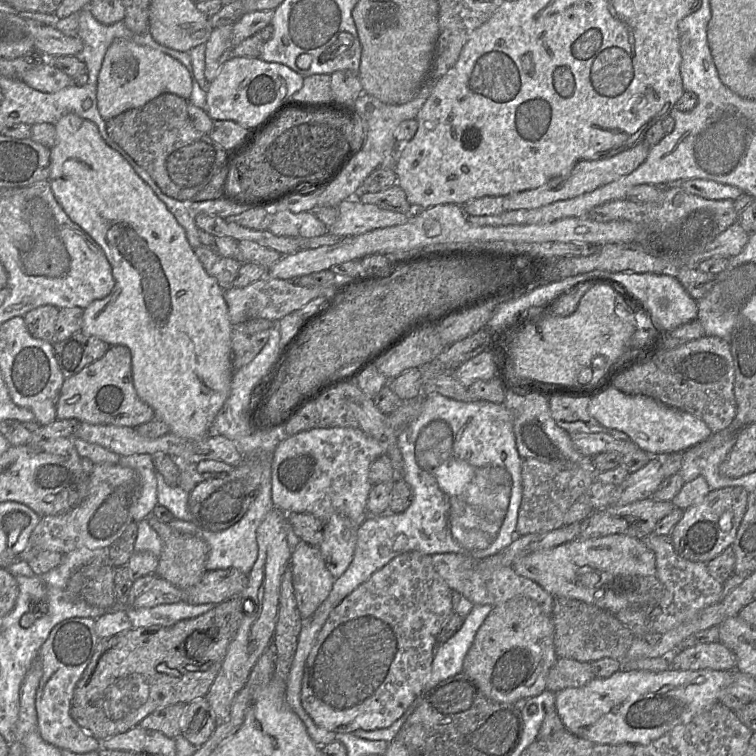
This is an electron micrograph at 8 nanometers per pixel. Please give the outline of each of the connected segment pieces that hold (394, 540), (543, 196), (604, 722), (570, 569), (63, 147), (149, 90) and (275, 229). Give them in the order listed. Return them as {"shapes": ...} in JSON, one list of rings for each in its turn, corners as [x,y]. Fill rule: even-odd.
{"shapes":[[[[440,394],[424,396],[420,415],[401,432],[398,447],[403,457],[403,480],[413,491],[410,506],[401,513],[387,512],[380,516],[368,516],[358,528],[354,557],[346,571],[335,579],[331,592],[315,612],[303,619],[297,648],[287,679],[286,703],[303,721],[307,733],[315,744],[325,746],[335,740],[336,734],[318,727],[301,704],[301,688],[304,667],[317,635],[333,609],[366,582],[376,571],[392,559],[409,551],[428,555],[457,553],[481,559],[499,553],[516,538],[516,523],[522,501],[522,457],[516,448],[513,414],[504,404],[489,401],[462,402]]],[[[640,143],[612,157],[600,160],[581,160],[570,172],[555,177],[542,186],[504,197],[504,210],[536,209],[556,201],[567,200],[592,192],[597,188],[614,182],[636,170],[648,157],[650,146]]],[[[621,669],[608,678],[595,677],[582,687],[566,688],[556,692],[555,707],[565,728],[578,737],[598,744],[647,745],[719,702],[719,694],[732,683],[733,674],[734,670],[668,669],[651,672]]],[[[624,534],[576,538],[551,549],[520,556],[512,567],[517,574],[533,580],[554,597],[580,600],[613,614],[656,601],[662,592],[654,552],[642,539]]],[[[69,113],[61,117],[55,124],[56,142],[50,149],[50,165],[48,182],[52,193],[67,216],[76,223],[101,248],[109,261],[115,281],[112,291],[104,298],[93,301],[83,311],[81,332],[93,335],[108,343],[109,346],[127,346],[131,352],[133,384],[139,398],[147,403],[155,412],[155,417],[165,422],[170,432],[187,439],[201,440],[208,436],[218,412],[223,407],[231,391],[234,373],[232,367],[231,332],[233,324],[228,316],[228,307],[224,299],[224,289],[217,280],[203,268],[200,260],[190,246],[184,228],[178,223],[167,206],[157,197],[151,187],[134,171],[131,165],[115,150],[109,147],[101,137],[98,127],[91,121],[76,114]]],[[[118,38],[109,46],[97,85],[97,106],[101,117],[108,121],[131,109],[140,108],[163,93],[189,99],[192,82],[187,68],[168,54]]],[[[274,209],[274,218],[268,230],[276,236],[313,238],[328,233],[328,227],[312,211],[293,213],[287,209]]]]}

